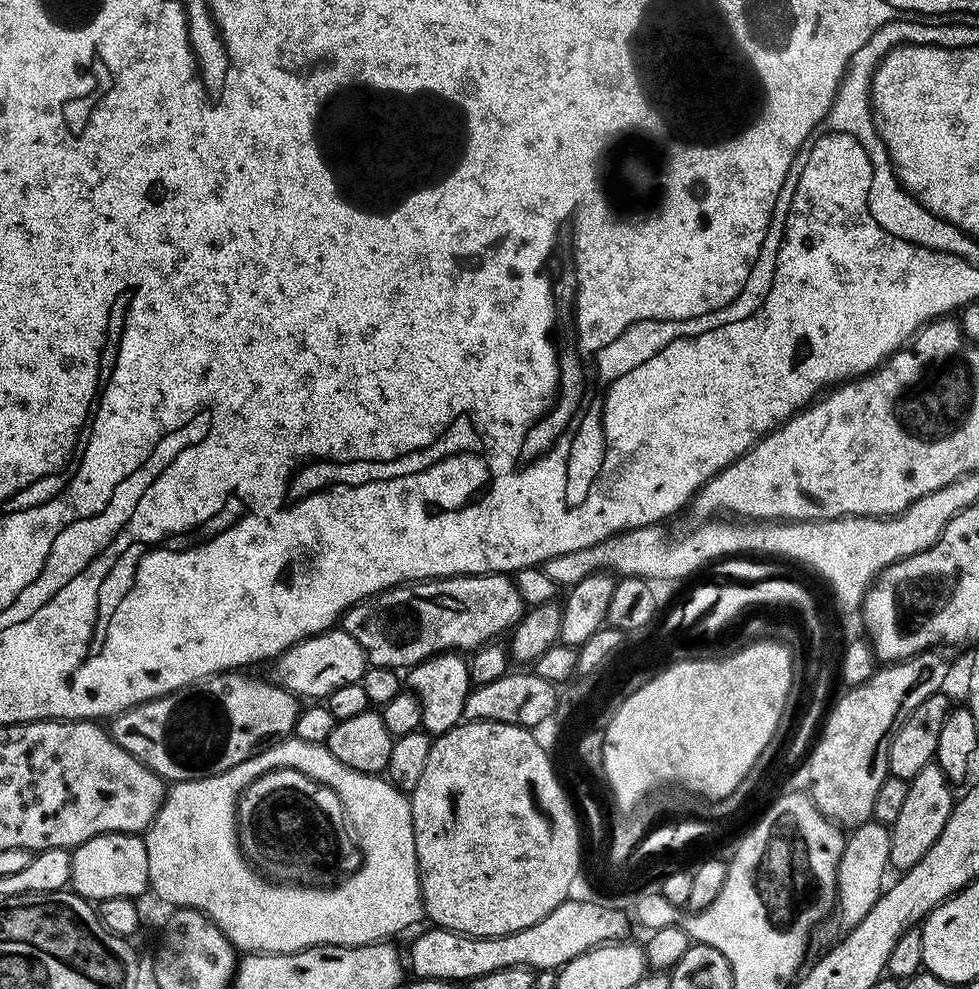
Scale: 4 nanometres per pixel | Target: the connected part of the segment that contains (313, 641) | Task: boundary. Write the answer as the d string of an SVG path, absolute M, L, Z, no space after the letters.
M336 626L327 632L320 632L317 636L306 638L292 648L287 648L285 652L276 657L274 667L276 667L275 683L279 684L281 688L285 688L287 692L292 693L293 696L297 698L305 698L304 696L312 696L308 698L326 698L331 692L338 690L338 686L360 683L364 671L370 665L362 646L358 646L358 642L354 642L354 638L350 638L350 634L346 634L343 627Z

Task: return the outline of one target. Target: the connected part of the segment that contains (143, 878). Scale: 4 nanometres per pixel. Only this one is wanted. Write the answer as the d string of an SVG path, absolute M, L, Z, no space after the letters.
M111 832L90 838L72 852L71 891L84 900L99 902L106 898L140 898L149 891L148 859L144 836L134 832Z

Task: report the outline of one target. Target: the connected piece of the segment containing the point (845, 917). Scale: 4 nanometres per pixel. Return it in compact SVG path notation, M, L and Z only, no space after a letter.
M869 822L851 829L847 833L844 841L844 849L842 850L842 858L838 862L838 882L836 883L836 908L838 916L840 912L841 929L847 930L858 926L858 922L862 922L862 918L866 918L866 914L870 914L870 910L874 906L874 902L878 902L881 892L886 887L886 879L884 875L890 872L890 828L887 824L878 824Z

